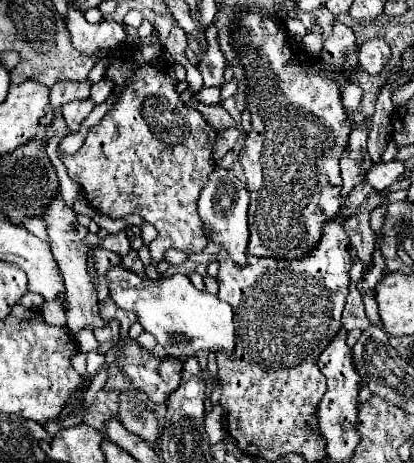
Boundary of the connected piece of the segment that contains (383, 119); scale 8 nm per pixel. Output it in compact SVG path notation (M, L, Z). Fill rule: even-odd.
M387 84L377 96L375 114L371 118L365 118L361 124L357 124L357 128L367 128L367 152L373 164L381 164L381 154L389 144L389 132L393 130L391 118L389 118L395 108L391 102L391 92L393 92L393 86Z

